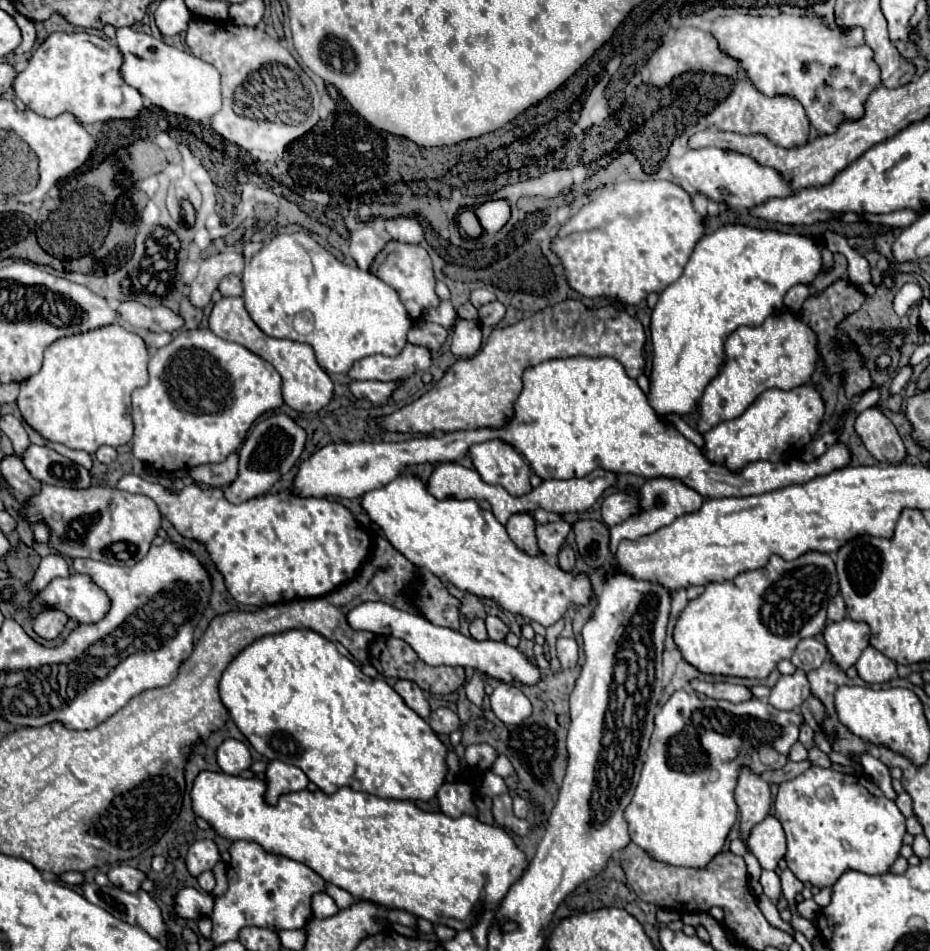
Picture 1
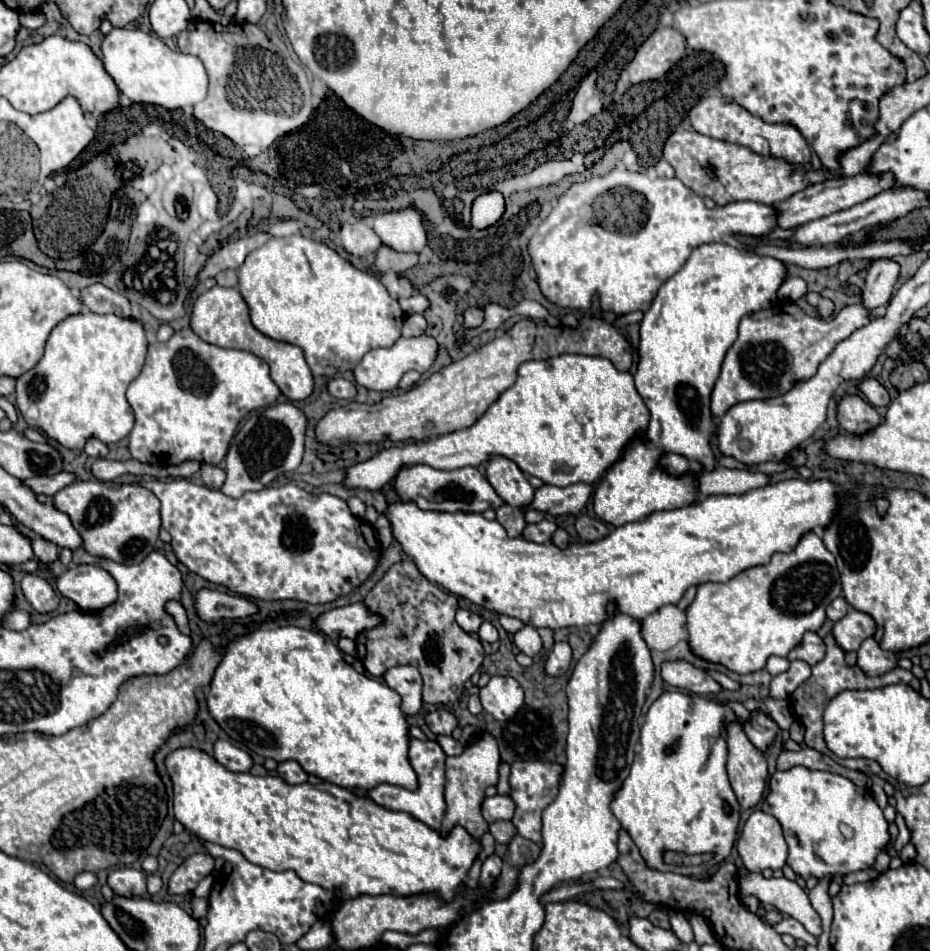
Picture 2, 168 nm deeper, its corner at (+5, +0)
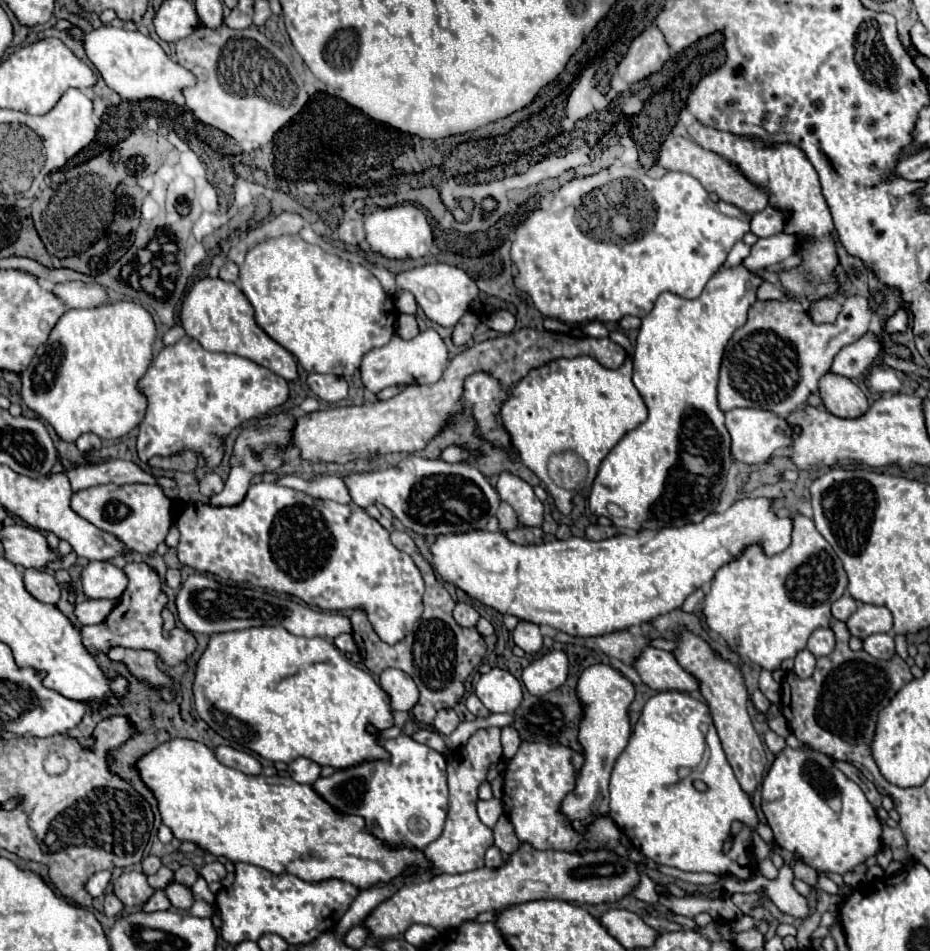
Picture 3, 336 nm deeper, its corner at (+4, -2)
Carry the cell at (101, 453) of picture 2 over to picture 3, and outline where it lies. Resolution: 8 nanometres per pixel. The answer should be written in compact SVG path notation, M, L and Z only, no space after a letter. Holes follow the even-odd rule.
M81 434L81 436L75 440L75 446L77 446L81 452L99 450L99 448L101 448L101 440L99 440L99 436L95 436L95 434Z

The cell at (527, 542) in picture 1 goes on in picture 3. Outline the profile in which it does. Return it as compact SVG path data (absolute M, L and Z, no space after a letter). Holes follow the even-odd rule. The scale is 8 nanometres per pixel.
M501 502L501 506L499 506L499 510L497 510L497 520L499 520L499 526L501 526L501 530L513 530L513 528L517 528L519 526L519 522L517 522L517 514L515 514L515 510L507 504L507 502Z

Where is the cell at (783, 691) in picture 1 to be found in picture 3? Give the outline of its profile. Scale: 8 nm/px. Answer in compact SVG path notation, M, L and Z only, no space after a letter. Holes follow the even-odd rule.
M801 650L795 656L795 668L793 668L793 672L799 678L809 678L813 674L813 670L815 670L815 662L817 662L817 658L809 650Z

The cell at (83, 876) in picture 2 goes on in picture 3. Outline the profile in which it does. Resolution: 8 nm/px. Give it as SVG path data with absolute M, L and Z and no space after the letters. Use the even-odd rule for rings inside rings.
M101 870L101 872L97 872L97 874L93 874L91 878L89 878L89 882L87 882L87 892L91 894L91 896L103 896L103 890L105 890L105 886L109 884L109 880L111 880L111 872L109 870Z

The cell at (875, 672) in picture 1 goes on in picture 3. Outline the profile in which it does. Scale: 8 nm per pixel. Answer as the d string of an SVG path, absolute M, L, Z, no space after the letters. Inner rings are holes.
M871 634L863 640L863 650L879 660L889 660L895 654L895 642L891 634Z

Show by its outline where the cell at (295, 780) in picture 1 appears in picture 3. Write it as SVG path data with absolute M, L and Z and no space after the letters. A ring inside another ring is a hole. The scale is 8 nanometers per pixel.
M297 758L289 764L289 774L295 782L313 784L321 774L321 766L317 762L311 762L309 758Z

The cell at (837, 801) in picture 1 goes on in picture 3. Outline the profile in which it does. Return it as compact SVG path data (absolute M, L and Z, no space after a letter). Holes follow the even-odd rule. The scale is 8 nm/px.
M787 746L775 756L771 772L767 772L761 784L761 808L765 812L767 824L775 834L775 842L781 848L797 854L799 860L819 872L845 874L865 860L873 858L881 848L881 822L875 808L865 798L863 790L839 768L835 768L833 758L809 746L801 746L797 750Z

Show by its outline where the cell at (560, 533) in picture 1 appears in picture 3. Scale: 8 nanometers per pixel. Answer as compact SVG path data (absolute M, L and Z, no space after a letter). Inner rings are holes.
M519 526L515 530L505 532L505 536L515 544L541 544L543 542L543 530L541 528Z

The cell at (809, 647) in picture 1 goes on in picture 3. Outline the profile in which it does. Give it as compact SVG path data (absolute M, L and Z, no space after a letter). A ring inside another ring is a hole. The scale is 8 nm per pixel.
M817 628L807 642L807 650L811 650L817 658L831 654L833 648L835 648L835 634L831 628Z

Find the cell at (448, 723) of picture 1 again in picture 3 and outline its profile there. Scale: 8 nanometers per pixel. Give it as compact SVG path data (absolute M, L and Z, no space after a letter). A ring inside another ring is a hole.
M445 708L445 710L439 710L439 712L437 712L433 726L435 726L441 734L449 736L449 734L459 726L459 722L461 722L461 720L459 720L459 716L455 714L455 710L453 710L453 708Z

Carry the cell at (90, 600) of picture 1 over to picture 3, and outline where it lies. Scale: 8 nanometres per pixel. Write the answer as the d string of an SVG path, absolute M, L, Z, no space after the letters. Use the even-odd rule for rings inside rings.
M89 562L81 574L83 592L87 598L119 598L127 588L127 576L111 562Z

